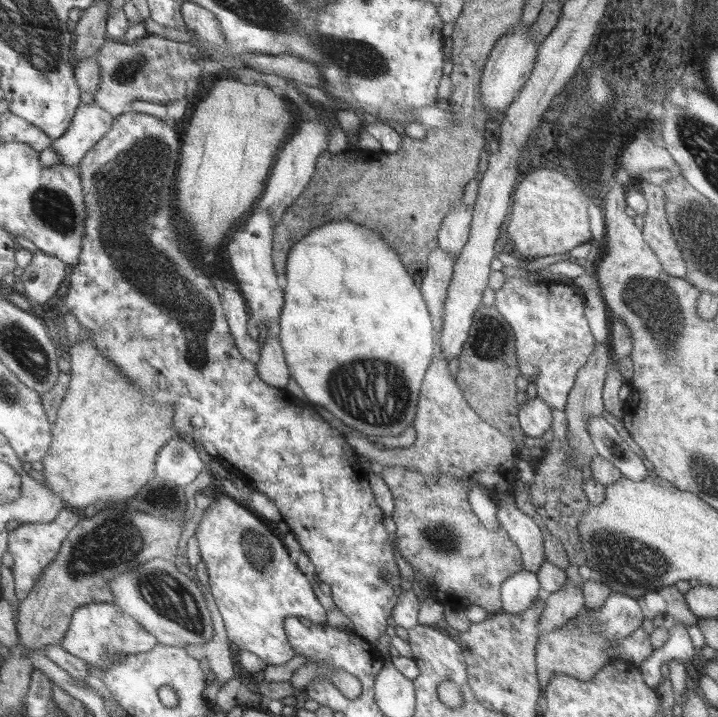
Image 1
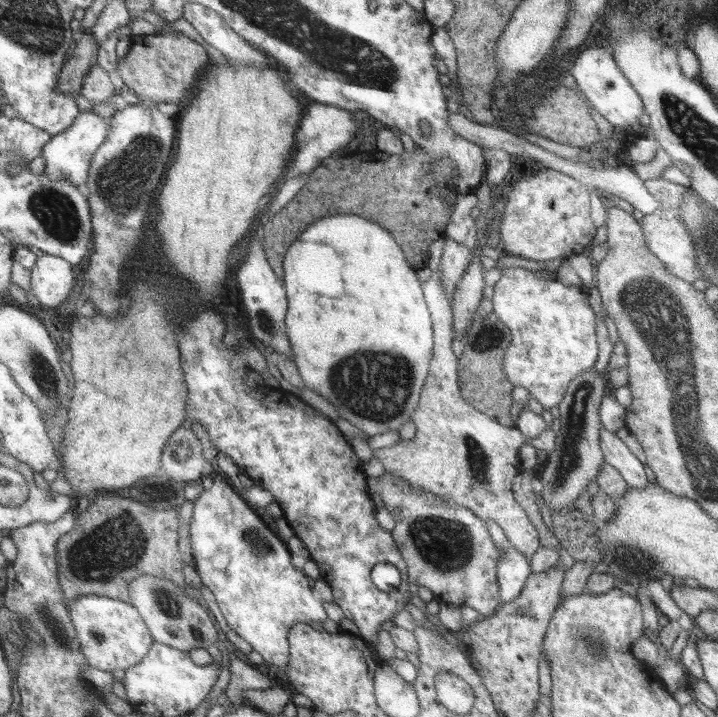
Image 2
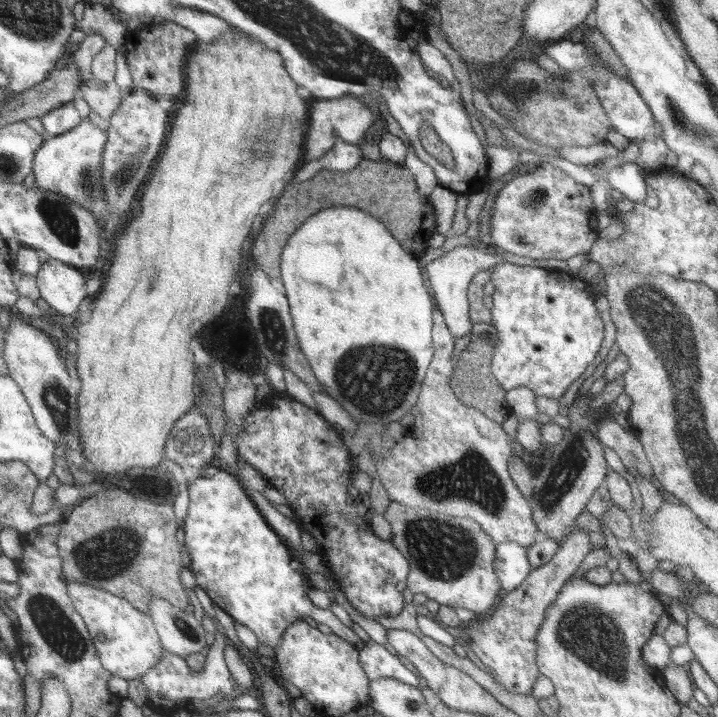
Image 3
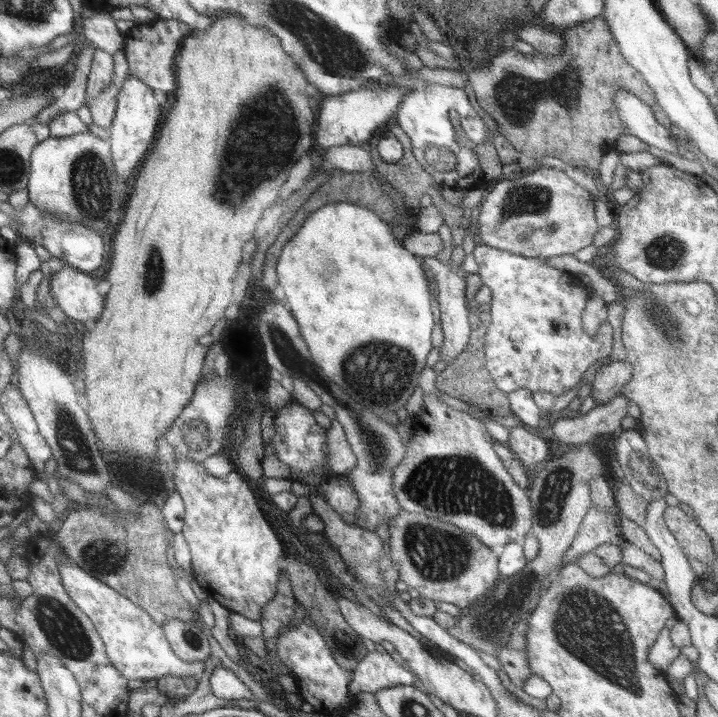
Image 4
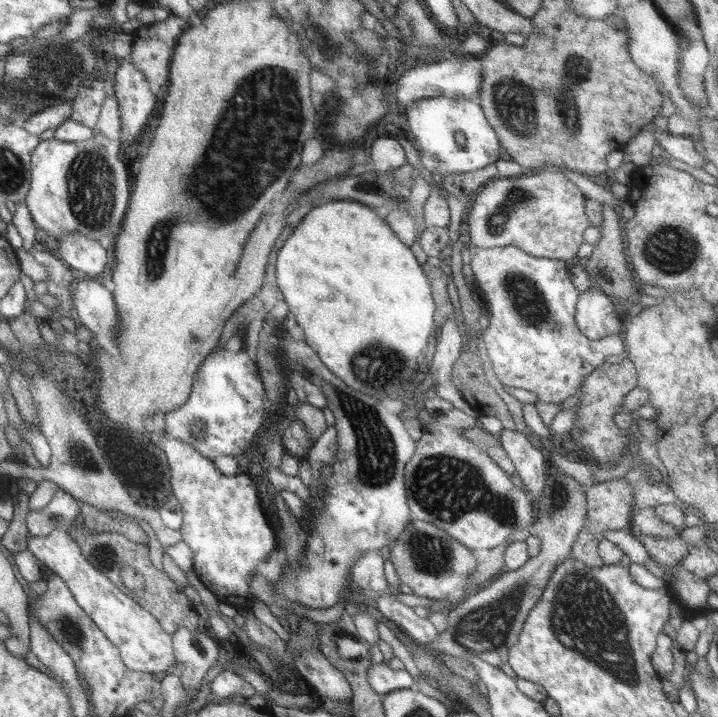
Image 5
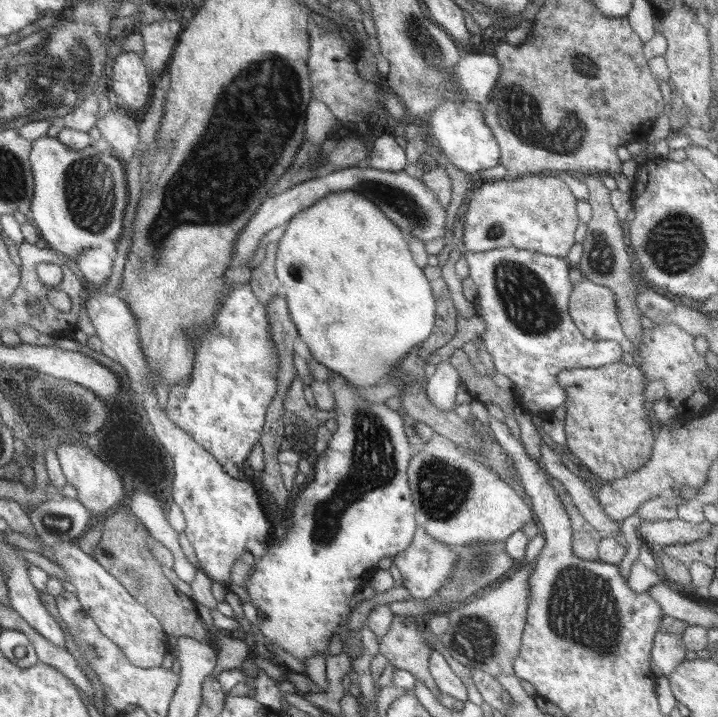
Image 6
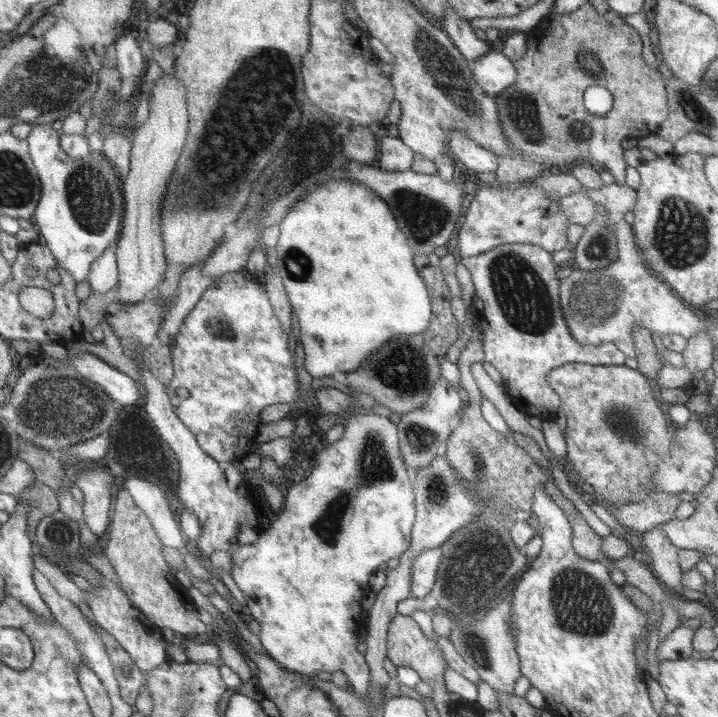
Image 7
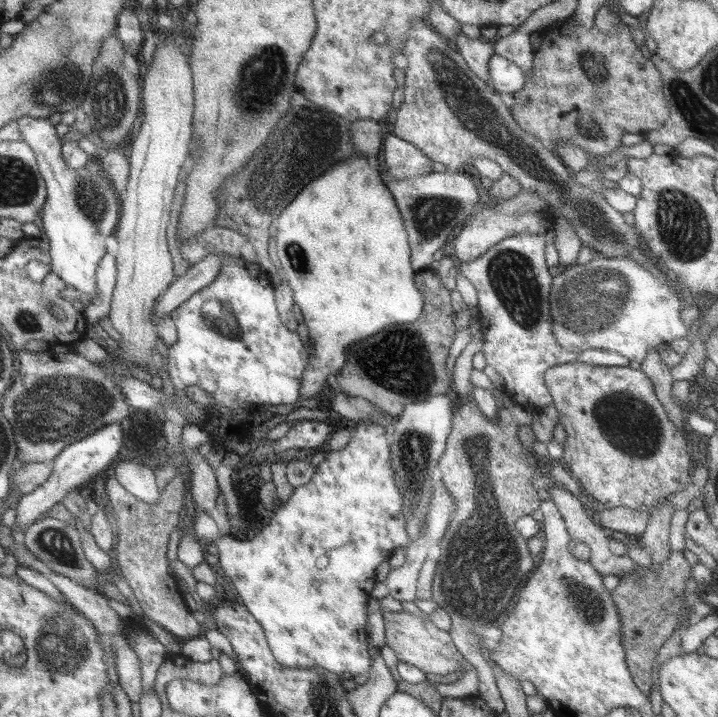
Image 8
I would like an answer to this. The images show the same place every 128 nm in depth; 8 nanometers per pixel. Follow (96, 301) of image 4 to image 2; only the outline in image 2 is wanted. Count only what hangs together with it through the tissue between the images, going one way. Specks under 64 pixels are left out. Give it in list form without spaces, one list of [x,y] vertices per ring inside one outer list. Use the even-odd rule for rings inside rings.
[[[42,254],[30,269],[31,293],[42,306],[56,308],[70,298],[75,288],[76,276],[69,262],[56,256]]]

